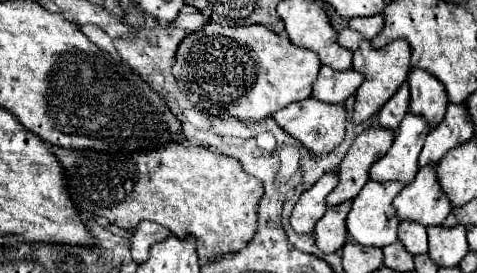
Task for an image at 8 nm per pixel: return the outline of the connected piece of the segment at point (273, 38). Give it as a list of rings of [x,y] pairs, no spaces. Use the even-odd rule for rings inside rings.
[[[206,25],[202,31],[188,35],[176,53],[174,77],[178,79],[178,89],[186,93],[192,105],[208,113],[228,111],[232,117],[242,121],[260,121],[288,103],[308,99],[312,95],[312,85],[318,77],[322,63],[318,53],[310,49],[302,49],[294,45],[286,33],[272,33],[264,25],[248,25],[248,27],[222,27],[222,25]]]

